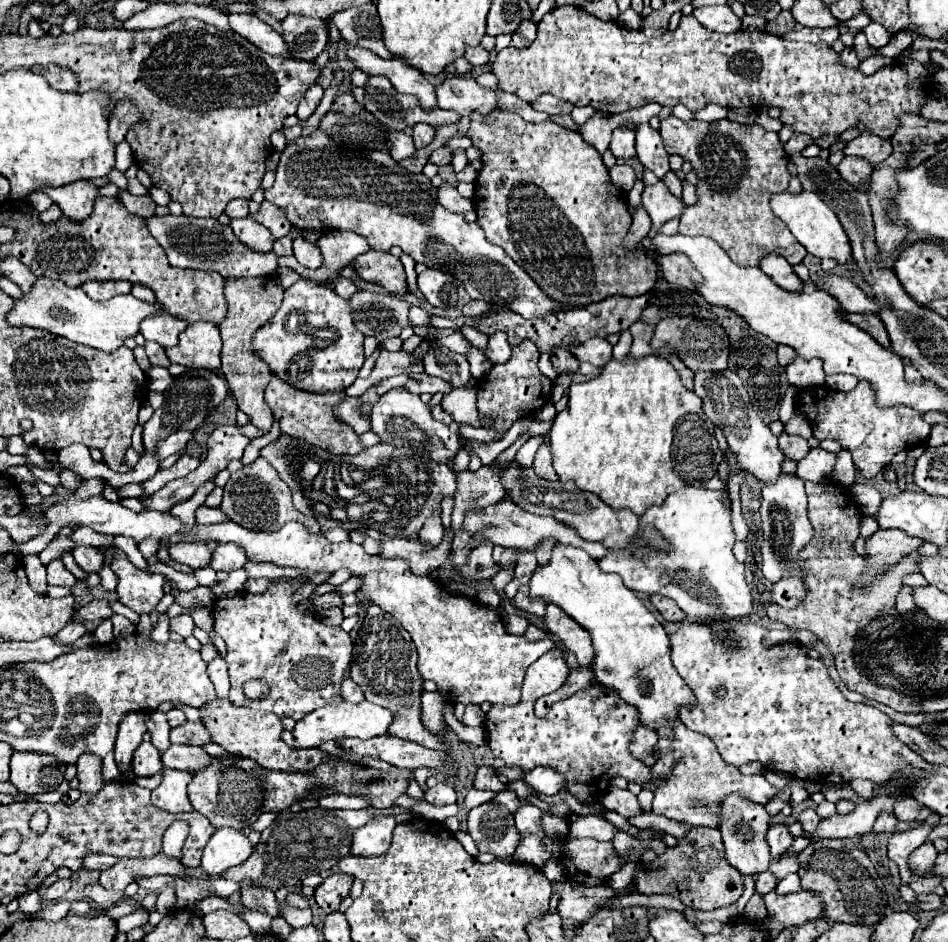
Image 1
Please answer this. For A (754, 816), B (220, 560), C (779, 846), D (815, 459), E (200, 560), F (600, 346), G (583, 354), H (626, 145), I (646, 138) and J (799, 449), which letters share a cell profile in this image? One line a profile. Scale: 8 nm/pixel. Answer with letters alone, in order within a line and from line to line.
A
B
C
D
E
F G
H
I
J

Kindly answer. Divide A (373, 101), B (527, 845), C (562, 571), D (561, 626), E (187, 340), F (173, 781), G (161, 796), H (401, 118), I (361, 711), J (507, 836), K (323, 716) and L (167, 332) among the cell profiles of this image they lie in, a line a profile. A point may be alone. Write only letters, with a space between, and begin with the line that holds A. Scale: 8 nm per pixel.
A H
B
C
D
E
F G
I K
J
L

